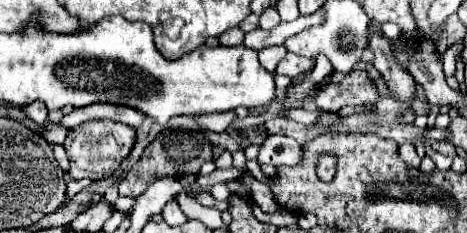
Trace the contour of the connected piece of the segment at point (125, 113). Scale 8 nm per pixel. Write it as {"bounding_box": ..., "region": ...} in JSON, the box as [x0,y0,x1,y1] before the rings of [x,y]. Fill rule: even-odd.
{"bounding_box":[58,105,144,129],"region":[[[88,105],[88,107],[80,107],[80,109],[74,109],[72,113],[64,115],[58,121],[58,125],[72,129],[72,127],[78,127],[80,123],[92,121],[92,119],[112,119],[112,121],[118,121],[118,123],[124,123],[130,127],[138,127],[144,121],[144,115],[136,109],[128,109],[122,105]]]}

